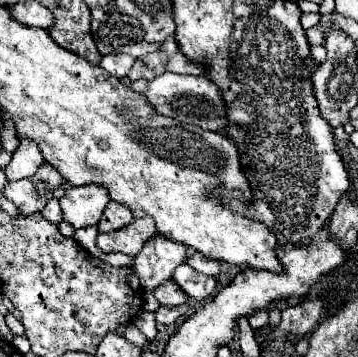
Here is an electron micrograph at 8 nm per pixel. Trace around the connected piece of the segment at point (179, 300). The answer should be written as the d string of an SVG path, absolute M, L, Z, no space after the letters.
M169 280L169 282L161 284L159 288L155 288L153 296L157 298L157 302L161 306L181 306L189 300L189 296L181 290L181 286L175 280Z

